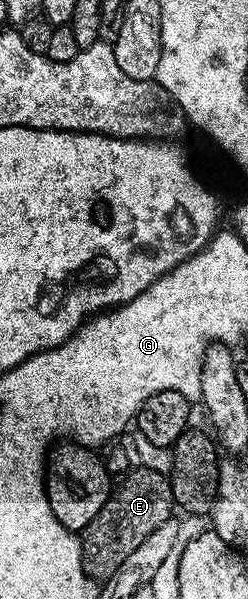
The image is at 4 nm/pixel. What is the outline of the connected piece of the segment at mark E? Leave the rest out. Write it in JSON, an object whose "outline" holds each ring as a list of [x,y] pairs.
{"outline":[[[141,466],[133,467],[132,470],[117,488],[115,485],[98,516],[89,519],[85,523],[84,532],[80,534],[84,567],[87,574],[98,582],[108,581],[121,567],[122,561],[126,560],[155,528],[169,522],[176,510],[171,479],[167,475]]]}

